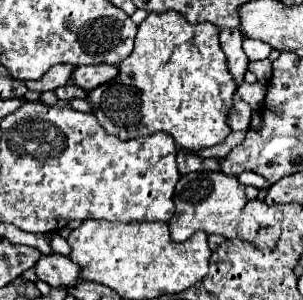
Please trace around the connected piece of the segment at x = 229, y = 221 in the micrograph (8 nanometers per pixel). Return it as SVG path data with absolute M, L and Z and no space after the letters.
M192 172L192 174L182 176L178 186L176 186L176 194L174 194L176 214L168 222L172 240L184 242L194 232L204 230L208 234L220 234L220 236L230 238L230 240L242 238L248 242L256 242L260 246L274 248L274 244L276 244L274 230L268 228L268 232L264 232L264 228L260 228L248 216L244 216L244 206L248 202L244 188L246 186L240 184L236 176L228 176L224 172Z

